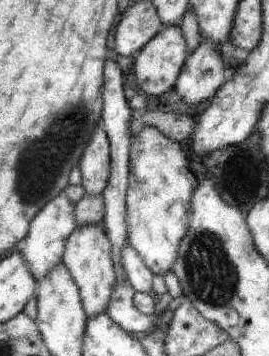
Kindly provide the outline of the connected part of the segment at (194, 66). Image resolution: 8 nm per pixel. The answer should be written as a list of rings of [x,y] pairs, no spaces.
[[[202,36],[197,50],[185,59],[175,88],[183,102],[189,106],[199,106],[215,96],[228,79],[226,75],[225,58],[221,58],[219,48]]]

